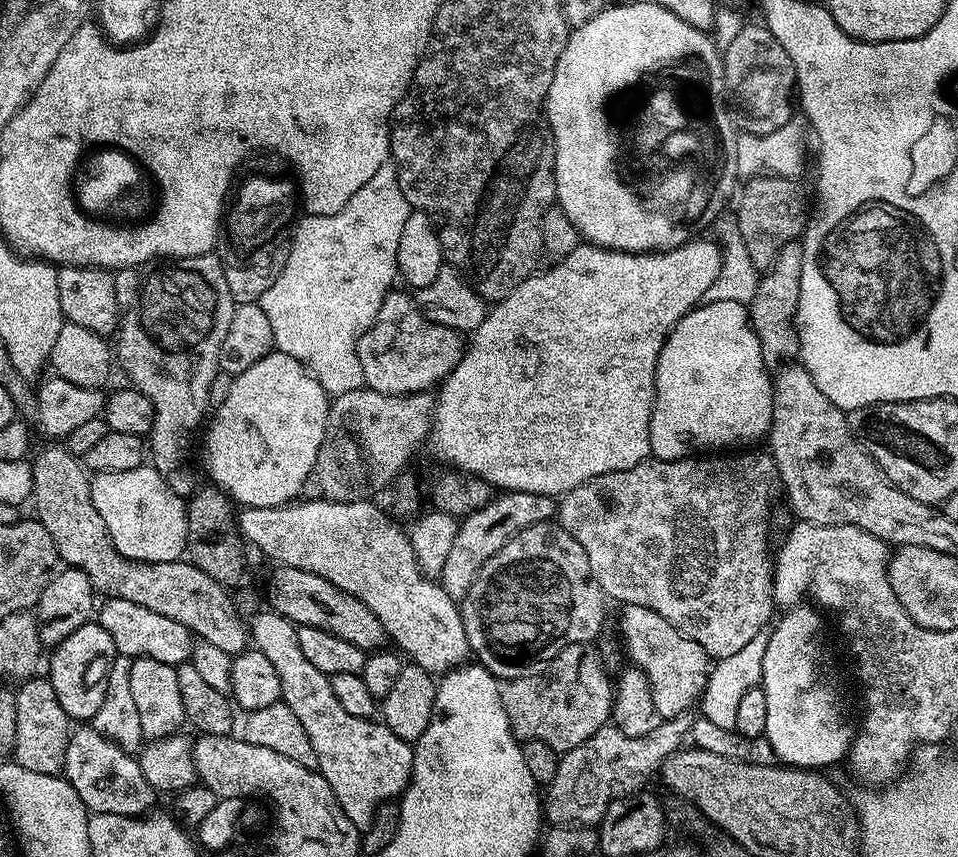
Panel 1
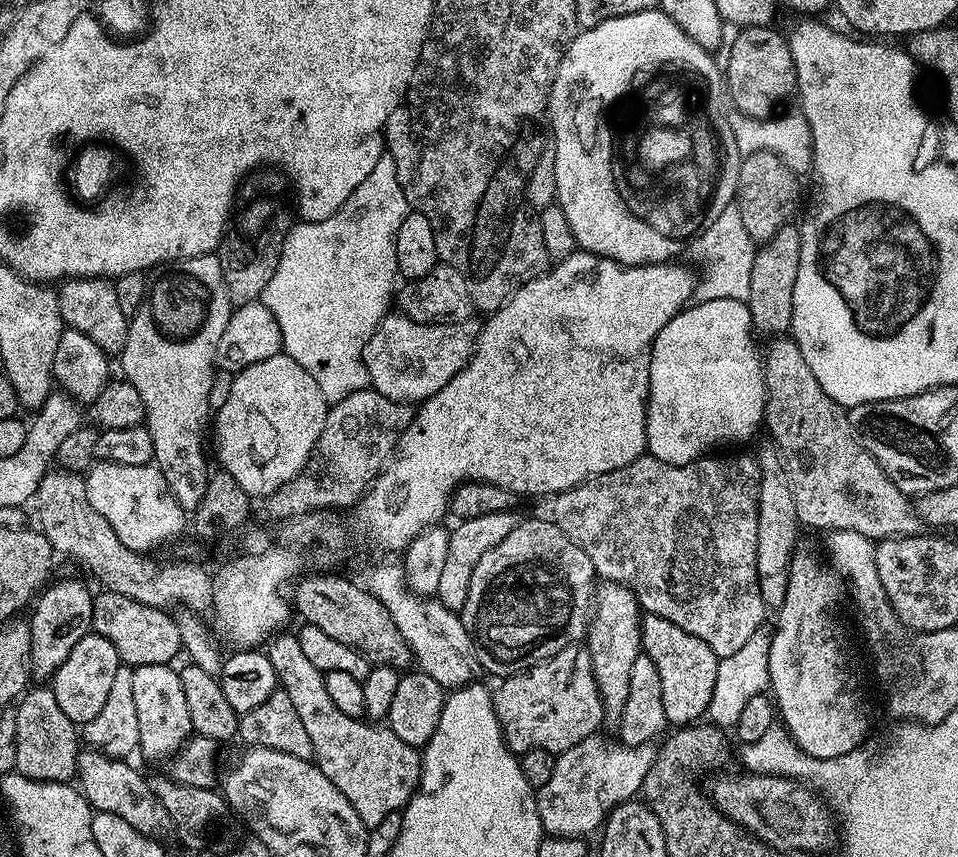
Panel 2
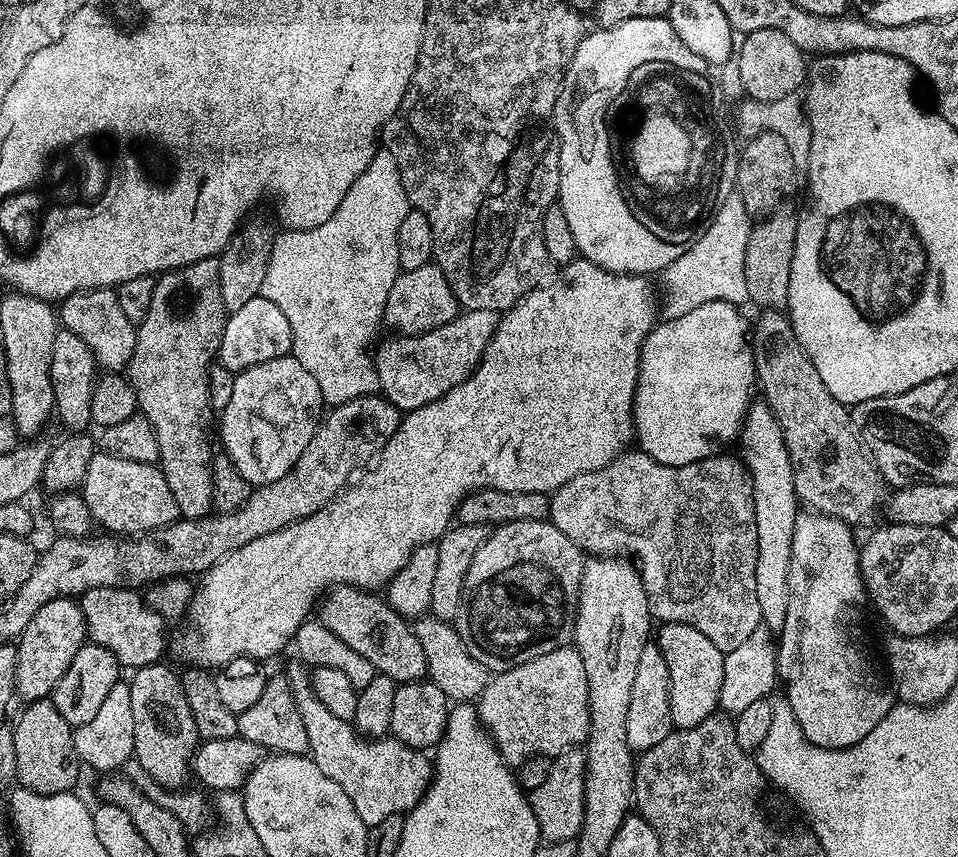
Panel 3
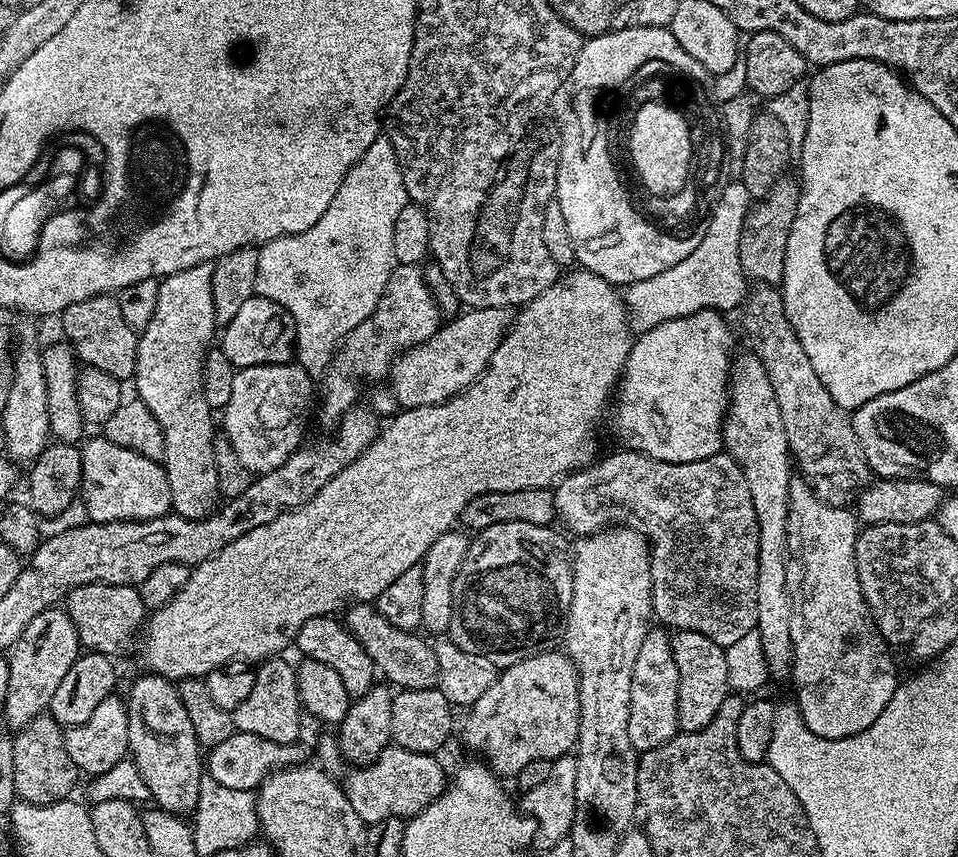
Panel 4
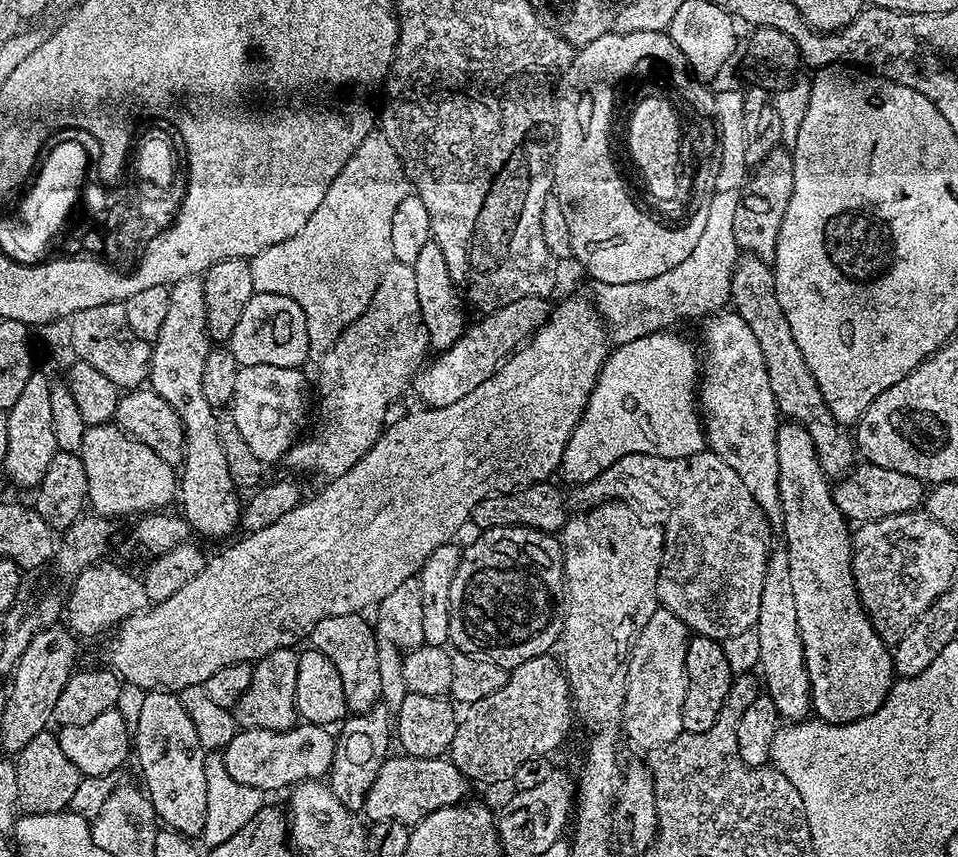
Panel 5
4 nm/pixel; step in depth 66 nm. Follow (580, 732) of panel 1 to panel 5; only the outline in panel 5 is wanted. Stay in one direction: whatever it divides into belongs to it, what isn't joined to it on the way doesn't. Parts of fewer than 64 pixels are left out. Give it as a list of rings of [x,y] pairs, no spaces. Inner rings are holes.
[[[549,654],[530,658],[530,662],[522,662],[518,667],[511,669],[508,680],[502,690],[494,690],[486,698],[474,702],[463,713],[457,723],[454,742],[450,749],[450,759],[469,781],[476,780],[504,780],[515,777],[518,766],[535,756],[548,756],[568,736],[568,731],[574,724],[574,701],[572,689],[568,687],[568,677],[559,659]]]

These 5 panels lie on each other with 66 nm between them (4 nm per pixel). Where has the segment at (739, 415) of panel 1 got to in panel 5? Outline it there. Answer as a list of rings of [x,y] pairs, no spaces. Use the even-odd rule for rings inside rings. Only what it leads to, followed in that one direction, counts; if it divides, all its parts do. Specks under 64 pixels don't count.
[[[672,330],[650,333],[624,345],[615,346],[604,360],[594,390],[584,408],[578,426],[562,450],[558,469],[571,486],[591,484],[602,470],[614,466],[626,454],[650,454],[658,458],[690,458],[690,454],[705,451],[706,437],[698,411],[698,352],[688,340],[675,336]]]

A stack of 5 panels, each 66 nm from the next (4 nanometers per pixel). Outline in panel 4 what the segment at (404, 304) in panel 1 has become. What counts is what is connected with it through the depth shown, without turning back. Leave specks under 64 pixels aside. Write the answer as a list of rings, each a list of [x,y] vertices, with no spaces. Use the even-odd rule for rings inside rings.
[[[470,308],[461,311],[461,313],[461,316],[454,317],[449,324],[441,323],[437,327],[436,333],[430,338],[426,338],[426,342],[408,348],[392,361],[390,373],[392,392],[396,395],[396,400],[400,403],[401,409],[441,404],[470,387],[486,370],[494,350],[498,350],[502,338],[512,327],[514,319],[514,312],[511,308]]]

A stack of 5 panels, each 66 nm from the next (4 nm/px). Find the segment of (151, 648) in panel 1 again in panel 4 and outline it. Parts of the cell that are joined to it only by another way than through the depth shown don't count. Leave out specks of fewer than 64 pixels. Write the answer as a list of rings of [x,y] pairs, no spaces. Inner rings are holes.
[[[78,586],[66,597],[66,611],[74,622],[81,645],[89,652],[100,652],[109,658],[117,658],[131,650],[146,620],[146,609],[136,586]]]

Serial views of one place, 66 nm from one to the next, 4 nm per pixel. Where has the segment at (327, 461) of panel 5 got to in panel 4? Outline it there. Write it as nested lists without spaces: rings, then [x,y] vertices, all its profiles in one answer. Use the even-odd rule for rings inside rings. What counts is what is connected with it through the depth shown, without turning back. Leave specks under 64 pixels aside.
[[[397,264],[386,282],[386,290],[370,318],[344,337],[340,342],[328,371],[323,373],[324,400],[335,414],[343,414],[357,403],[360,380],[380,380],[389,375],[392,361],[408,348],[426,342],[438,327],[438,305],[431,288],[424,281],[423,271],[415,264]]]

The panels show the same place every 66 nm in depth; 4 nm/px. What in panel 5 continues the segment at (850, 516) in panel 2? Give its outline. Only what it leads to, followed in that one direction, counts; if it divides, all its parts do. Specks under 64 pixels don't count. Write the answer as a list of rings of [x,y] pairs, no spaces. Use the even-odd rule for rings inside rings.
[[[741,255],[733,268],[731,307],[746,318],[746,326],[750,326],[751,333],[758,340],[758,347],[762,350],[762,358],[766,358],[766,374],[770,374],[770,390],[774,390],[776,406],[781,417],[787,418],[791,423],[800,424],[810,434],[816,457],[820,463],[820,470],[828,478],[839,478],[853,467],[852,452],[854,456],[854,440],[848,436],[843,427],[837,424],[836,419],[826,406],[822,398],[822,390],[818,382],[810,374],[810,366],[806,366],[806,358],[802,358],[802,350],[798,350],[798,342],[794,342],[794,334],[790,334],[790,322],[786,322],[786,314],[782,314],[782,306],[778,306],[778,290],[776,289],[776,274],[769,261],[757,256]]]

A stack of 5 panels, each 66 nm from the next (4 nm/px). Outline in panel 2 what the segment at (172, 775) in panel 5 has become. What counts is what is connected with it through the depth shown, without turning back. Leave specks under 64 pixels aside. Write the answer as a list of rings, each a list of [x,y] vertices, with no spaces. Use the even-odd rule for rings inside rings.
[[[172,664],[135,665],[134,707],[138,714],[139,755],[148,760],[164,760],[175,756],[176,751],[193,735],[190,709],[186,707],[186,694],[182,691],[180,673]]]

